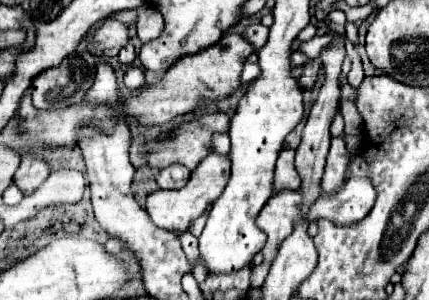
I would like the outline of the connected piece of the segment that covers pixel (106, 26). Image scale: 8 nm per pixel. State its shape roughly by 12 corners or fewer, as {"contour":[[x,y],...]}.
{"contour":[[108,18],[88,40],[90,54],[112,58],[130,42],[128,26]]}

